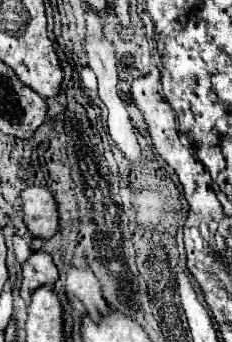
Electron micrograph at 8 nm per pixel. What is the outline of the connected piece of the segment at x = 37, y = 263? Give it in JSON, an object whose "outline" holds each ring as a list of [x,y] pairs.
{"outline":[[[44,251],[32,253],[24,263],[22,263],[22,287],[20,295],[24,301],[28,301],[30,293],[40,287],[40,285],[52,285],[58,279],[58,269],[52,263],[52,257]]]}

